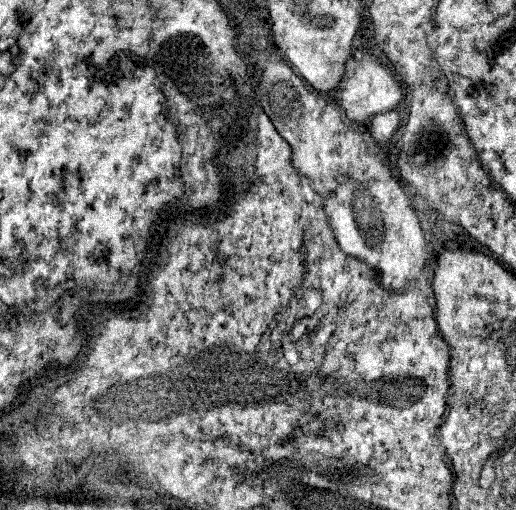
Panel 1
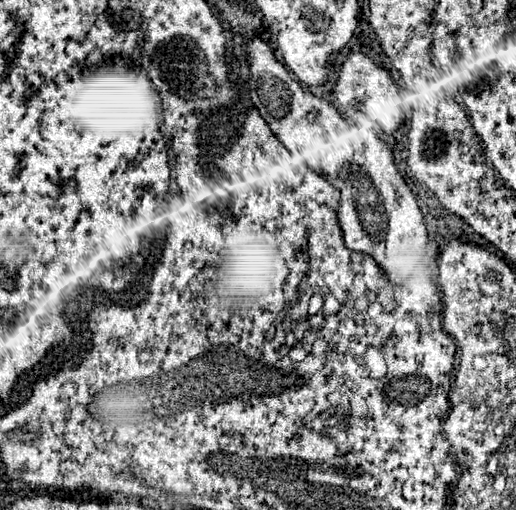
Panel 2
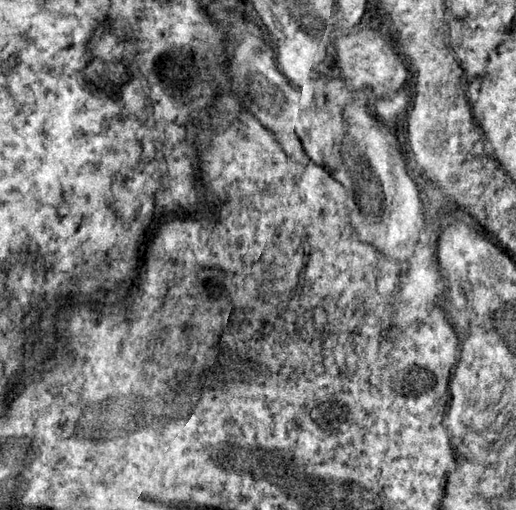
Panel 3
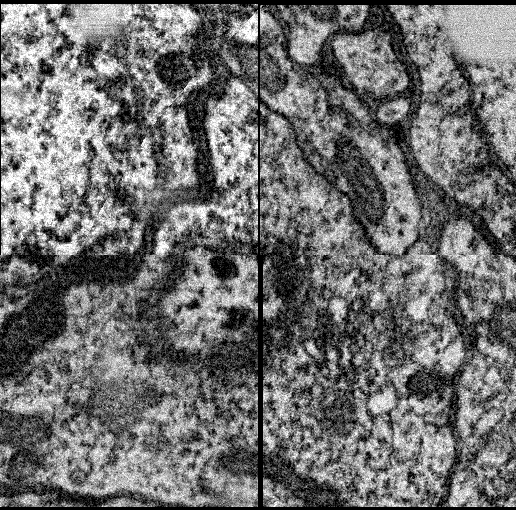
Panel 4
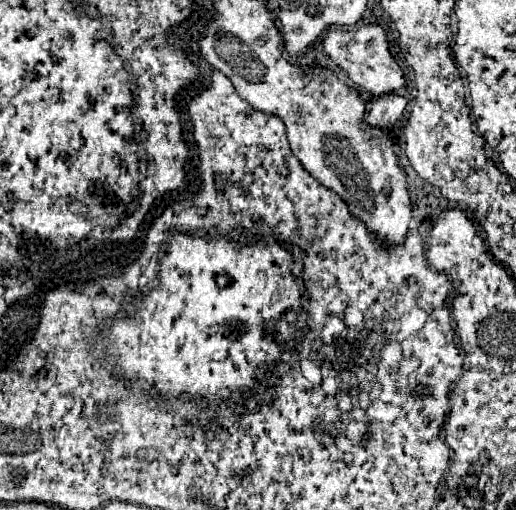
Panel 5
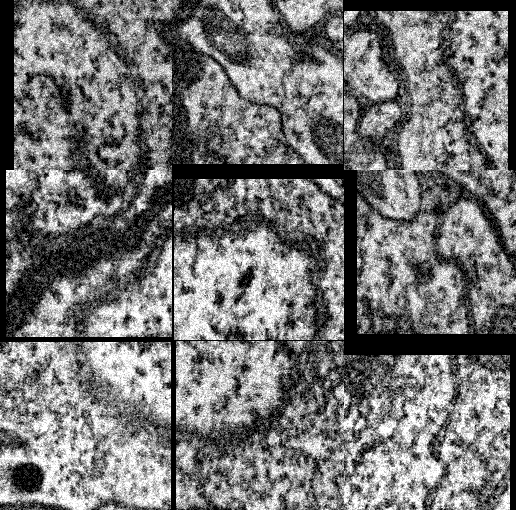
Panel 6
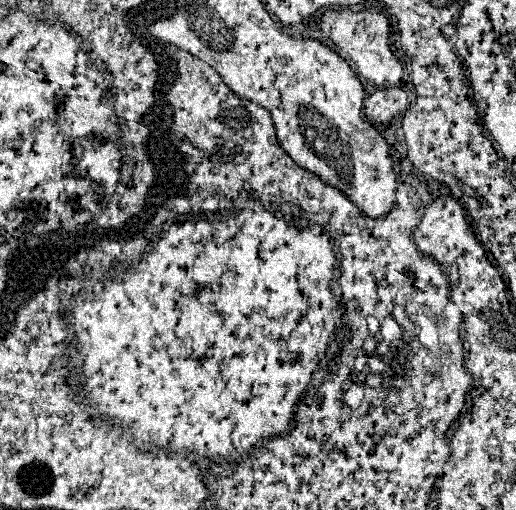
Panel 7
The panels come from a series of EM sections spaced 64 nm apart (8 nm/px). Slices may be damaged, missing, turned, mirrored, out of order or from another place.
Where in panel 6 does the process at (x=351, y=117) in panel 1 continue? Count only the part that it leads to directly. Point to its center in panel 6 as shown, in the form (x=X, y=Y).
(x=357, y=57)

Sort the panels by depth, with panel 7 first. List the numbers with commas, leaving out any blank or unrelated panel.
7, 6, 5, 4, 3, 2, 1

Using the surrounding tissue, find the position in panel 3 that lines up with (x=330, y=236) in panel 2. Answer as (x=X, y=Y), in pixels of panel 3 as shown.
(x=330, y=227)

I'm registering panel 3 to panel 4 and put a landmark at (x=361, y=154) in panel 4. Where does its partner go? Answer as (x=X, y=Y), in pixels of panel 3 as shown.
(x=359, y=145)

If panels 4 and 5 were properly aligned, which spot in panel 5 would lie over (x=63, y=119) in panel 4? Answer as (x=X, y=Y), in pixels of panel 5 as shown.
(x=68, y=108)

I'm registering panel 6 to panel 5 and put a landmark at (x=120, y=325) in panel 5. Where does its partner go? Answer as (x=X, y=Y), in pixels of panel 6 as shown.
(x=125, y=322)

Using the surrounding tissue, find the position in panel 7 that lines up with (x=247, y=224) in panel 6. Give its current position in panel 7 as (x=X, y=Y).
(x=252, y=219)

